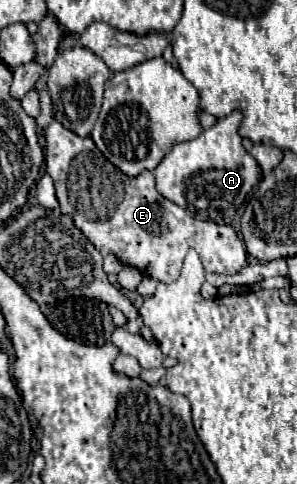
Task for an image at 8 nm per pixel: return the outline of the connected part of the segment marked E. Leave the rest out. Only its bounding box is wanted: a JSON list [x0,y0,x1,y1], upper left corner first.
[46,120,248,282]

